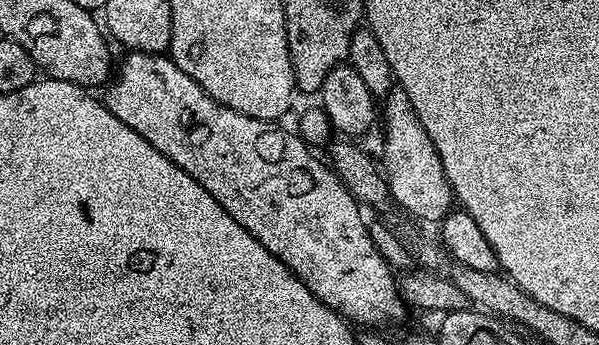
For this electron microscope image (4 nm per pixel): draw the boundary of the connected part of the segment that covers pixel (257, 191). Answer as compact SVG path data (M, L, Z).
M161 53L126 54L123 62L118 62L117 72L106 86L105 104L125 127L133 127L141 139L153 143L161 155L165 155L177 167L181 167L253 239L257 239L274 255L321 303L325 303L340 317L359 327L383 327L390 321L399 321L403 317L405 302L400 294L396 274L391 266L377 251L370 238L368 222L363 221L364 210L360 202L345 187L343 180L335 174L326 160L318 161L311 154L312 146L298 132L290 133L282 129L282 124L253 119L244 113L233 111L224 105L218 105L207 92L170 56Z

